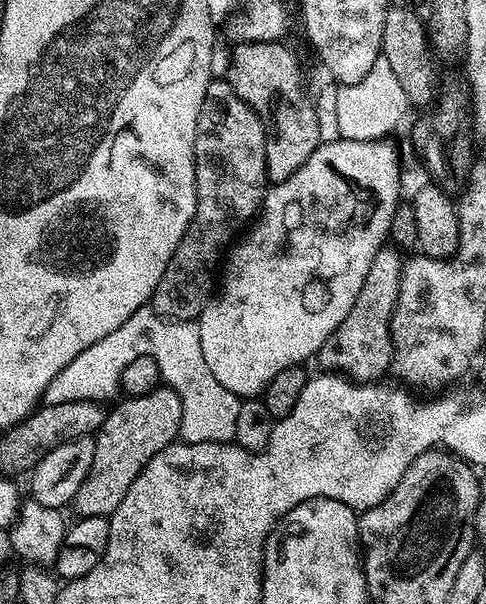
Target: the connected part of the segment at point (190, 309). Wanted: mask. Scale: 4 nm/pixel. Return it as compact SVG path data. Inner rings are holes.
M210 80L203 99L203 107L199 111L193 152L197 180L195 215L183 239L179 239L179 247L175 247L175 255L171 255L171 263L167 263L163 279L159 279L159 287L155 287L153 292L151 308L158 317L163 317L167 321L197 321L201 312L205 310L205 304L214 296L215 278L218 276L223 254L230 248L234 238L258 216L265 199L267 192L265 139L265 129L255 111L247 107L247 103L239 99L239 95L235 95L228 80Z

